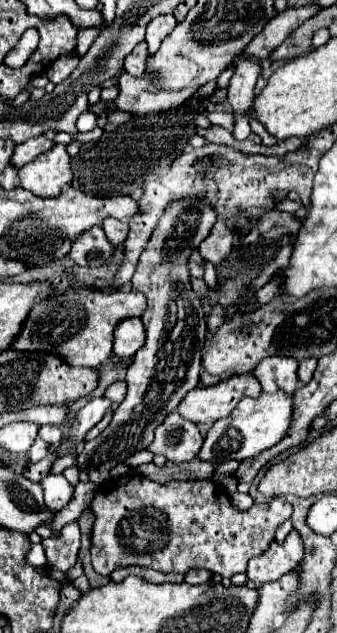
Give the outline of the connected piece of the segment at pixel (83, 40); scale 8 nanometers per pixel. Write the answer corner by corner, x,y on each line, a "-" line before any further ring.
97,26
97,28
87,28
87,30
83,30
81,34
77,34
77,52
79,52
81,56
89,50
89,46
93,44
95,36
97,36
101,30
103,30
103,26

